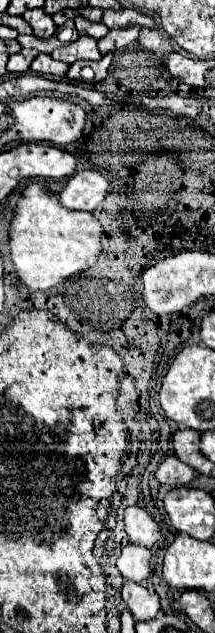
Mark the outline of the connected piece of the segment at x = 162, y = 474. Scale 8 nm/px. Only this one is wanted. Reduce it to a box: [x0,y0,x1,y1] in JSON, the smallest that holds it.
[156,456,196,486]

